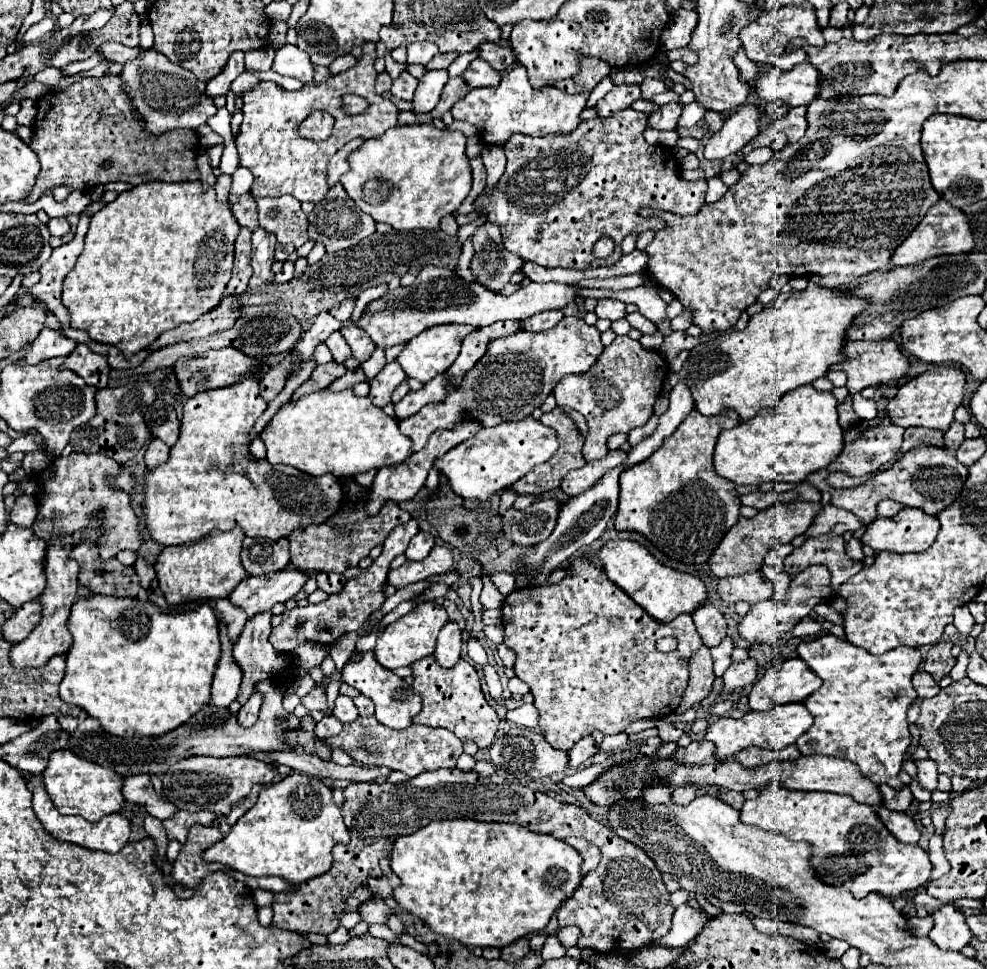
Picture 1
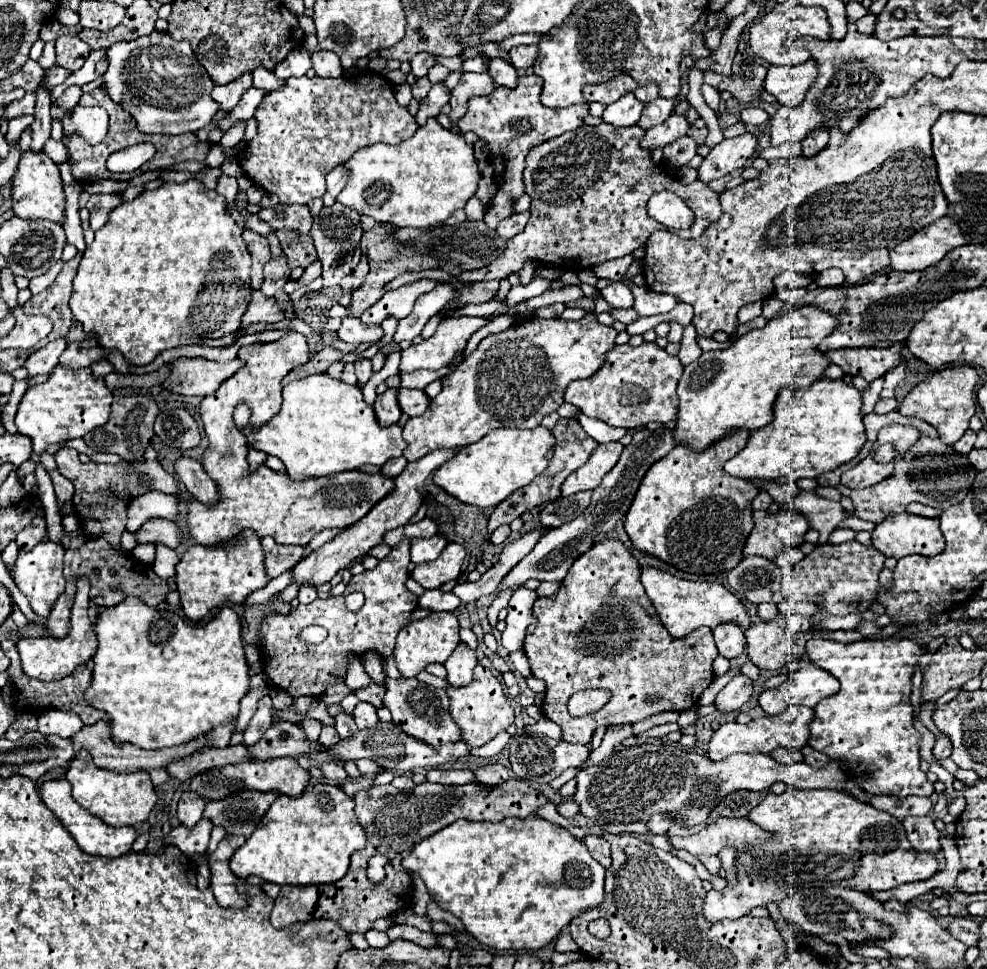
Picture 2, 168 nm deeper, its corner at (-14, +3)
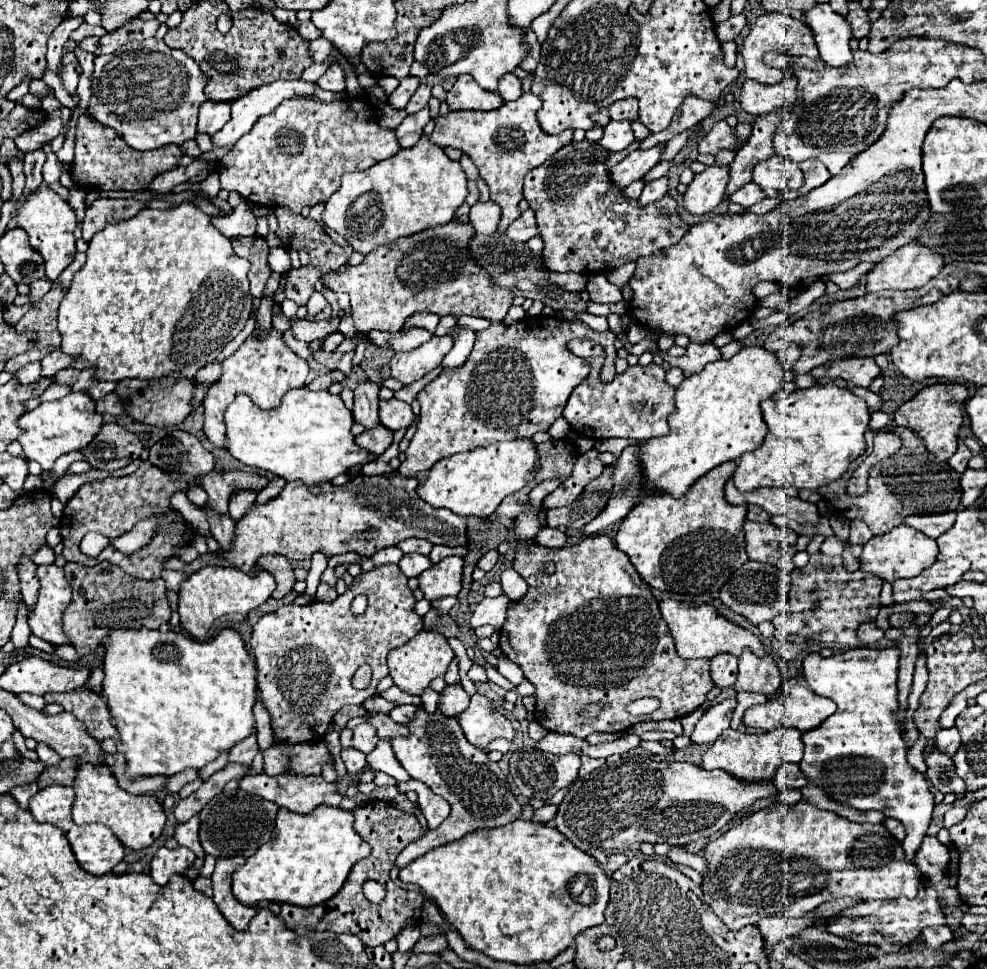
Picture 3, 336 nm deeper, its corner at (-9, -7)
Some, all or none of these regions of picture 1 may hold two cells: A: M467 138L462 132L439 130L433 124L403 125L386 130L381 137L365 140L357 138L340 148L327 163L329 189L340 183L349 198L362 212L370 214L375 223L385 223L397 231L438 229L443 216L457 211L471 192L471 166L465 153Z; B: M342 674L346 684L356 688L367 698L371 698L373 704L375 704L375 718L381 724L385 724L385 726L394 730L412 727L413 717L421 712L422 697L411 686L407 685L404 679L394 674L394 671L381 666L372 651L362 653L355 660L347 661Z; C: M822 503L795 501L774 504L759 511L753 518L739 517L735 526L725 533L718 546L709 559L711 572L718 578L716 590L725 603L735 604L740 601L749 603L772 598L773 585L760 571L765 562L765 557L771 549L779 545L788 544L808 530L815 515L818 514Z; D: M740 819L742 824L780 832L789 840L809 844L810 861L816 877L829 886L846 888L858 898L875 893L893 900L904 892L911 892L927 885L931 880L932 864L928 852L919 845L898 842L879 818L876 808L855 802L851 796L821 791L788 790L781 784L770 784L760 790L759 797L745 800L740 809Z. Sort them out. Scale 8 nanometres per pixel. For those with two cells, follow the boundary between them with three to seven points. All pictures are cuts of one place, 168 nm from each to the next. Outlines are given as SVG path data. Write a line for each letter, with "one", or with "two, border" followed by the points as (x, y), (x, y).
A: two, border (364, 141), (345, 158), (347, 168), (338, 178), (339, 182)
B: one
C: two, border (759, 570), (727, 575), (718, 579)
D: one

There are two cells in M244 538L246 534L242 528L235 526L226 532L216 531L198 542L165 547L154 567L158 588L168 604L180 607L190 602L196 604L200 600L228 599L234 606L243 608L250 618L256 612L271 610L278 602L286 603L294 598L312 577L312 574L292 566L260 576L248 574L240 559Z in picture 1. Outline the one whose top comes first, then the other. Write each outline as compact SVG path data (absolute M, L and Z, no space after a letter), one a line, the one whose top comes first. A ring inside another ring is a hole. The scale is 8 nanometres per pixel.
M235 526L226 532L216 531L198 542L165 547L154 567L158 588L168 604L180 607L190 602L196 604L200 600L228 599L233 589L250 576L240 559L244 538L246 534L242 528Z
M292 566L260 576L250 575L233 589L228 600L243 608L250 618L256 612L269 611L278 602L294 598L311 577L312 574Z

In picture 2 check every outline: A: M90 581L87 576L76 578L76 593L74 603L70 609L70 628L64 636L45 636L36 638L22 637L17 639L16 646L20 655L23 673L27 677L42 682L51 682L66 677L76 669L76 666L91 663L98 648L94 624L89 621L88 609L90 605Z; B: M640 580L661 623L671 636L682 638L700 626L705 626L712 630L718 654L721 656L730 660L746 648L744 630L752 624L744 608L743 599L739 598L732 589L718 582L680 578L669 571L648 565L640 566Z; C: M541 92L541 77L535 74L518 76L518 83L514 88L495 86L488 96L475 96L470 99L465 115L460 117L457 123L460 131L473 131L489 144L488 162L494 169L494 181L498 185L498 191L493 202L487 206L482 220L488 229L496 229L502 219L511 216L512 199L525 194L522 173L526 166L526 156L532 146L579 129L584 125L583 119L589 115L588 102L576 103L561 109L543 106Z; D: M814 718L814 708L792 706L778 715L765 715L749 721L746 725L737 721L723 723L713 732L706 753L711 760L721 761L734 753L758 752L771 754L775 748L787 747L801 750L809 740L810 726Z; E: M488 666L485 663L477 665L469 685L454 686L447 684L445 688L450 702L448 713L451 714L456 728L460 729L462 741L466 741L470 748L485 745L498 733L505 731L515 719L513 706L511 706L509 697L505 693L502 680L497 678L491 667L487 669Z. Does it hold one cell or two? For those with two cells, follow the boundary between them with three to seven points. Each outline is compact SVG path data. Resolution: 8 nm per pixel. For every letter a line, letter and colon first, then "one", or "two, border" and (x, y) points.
A: one
B: two, border (711, 629), (726, 620), (732, 620), (744, 629)
C: one
D: one
E: one

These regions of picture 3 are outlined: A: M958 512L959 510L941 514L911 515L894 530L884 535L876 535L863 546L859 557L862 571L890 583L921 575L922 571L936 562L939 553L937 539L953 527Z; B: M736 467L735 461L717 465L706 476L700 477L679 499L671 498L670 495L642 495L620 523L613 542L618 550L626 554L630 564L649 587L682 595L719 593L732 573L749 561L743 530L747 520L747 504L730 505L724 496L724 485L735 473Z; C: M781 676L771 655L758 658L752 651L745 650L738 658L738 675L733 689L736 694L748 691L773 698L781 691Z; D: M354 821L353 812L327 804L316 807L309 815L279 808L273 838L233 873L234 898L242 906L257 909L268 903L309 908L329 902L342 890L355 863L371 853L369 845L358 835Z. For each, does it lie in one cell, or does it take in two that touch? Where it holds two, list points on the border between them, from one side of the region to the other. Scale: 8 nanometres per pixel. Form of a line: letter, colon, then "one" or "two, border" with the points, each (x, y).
A: two, border (903, 524), (912, 526), (936, 540)
B: one
C: one
D: one

